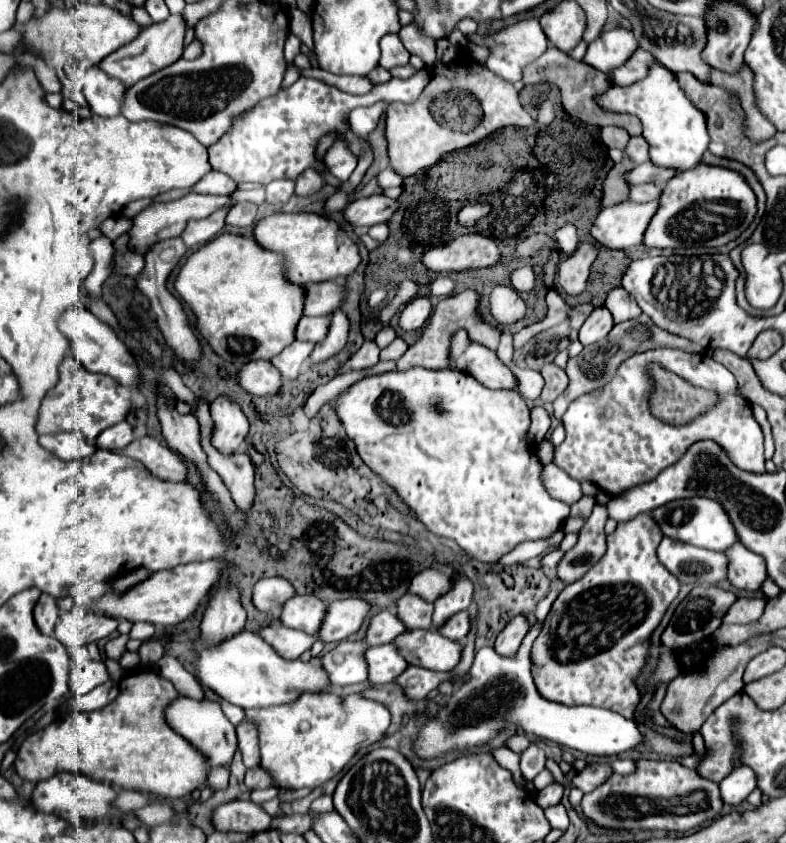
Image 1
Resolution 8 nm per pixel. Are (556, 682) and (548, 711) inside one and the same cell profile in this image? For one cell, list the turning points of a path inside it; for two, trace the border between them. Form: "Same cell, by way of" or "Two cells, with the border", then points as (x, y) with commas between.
Two cells, with the border (531, 652), (531, 672), (535, 686), (538, 693), (541, 693), (541, 696), (544, 696), (551, 702), (565, 704), (565, 706), (591, 706)

